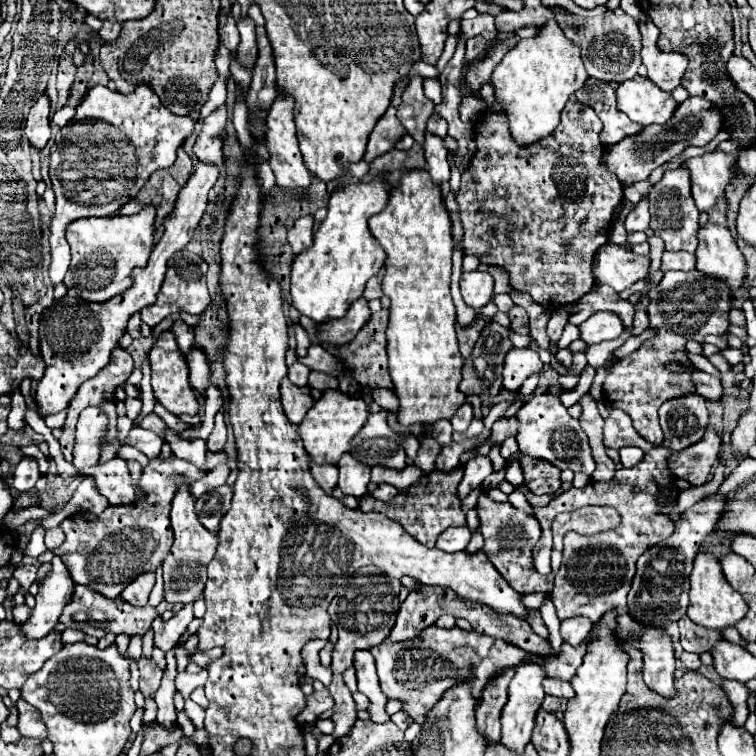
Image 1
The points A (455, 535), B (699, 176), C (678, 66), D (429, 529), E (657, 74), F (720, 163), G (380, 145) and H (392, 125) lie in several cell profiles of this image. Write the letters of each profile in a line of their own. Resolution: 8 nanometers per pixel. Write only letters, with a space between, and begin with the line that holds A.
A
B F
C E
D
G H

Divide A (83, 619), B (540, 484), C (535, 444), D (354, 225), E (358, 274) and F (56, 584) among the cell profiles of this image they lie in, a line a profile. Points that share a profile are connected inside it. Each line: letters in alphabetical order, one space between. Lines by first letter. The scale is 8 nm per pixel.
A
B
C
D E
F

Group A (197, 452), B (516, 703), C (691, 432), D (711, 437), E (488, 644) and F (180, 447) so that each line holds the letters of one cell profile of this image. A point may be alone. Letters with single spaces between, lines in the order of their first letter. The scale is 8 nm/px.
A F
B
C
D
E

